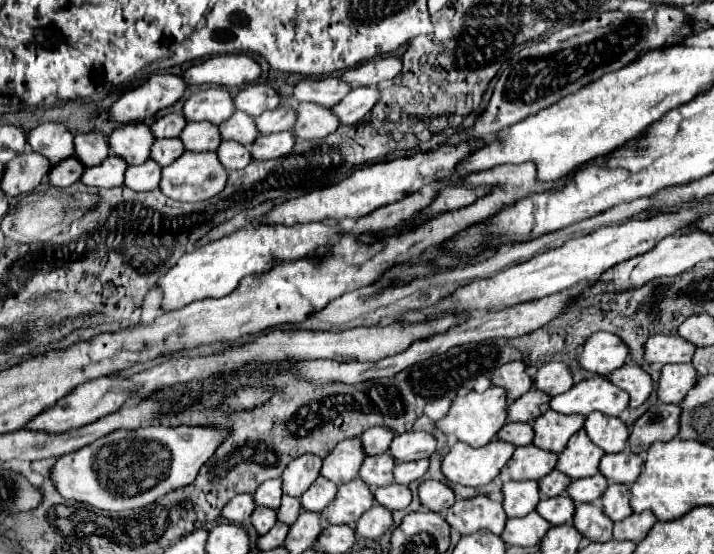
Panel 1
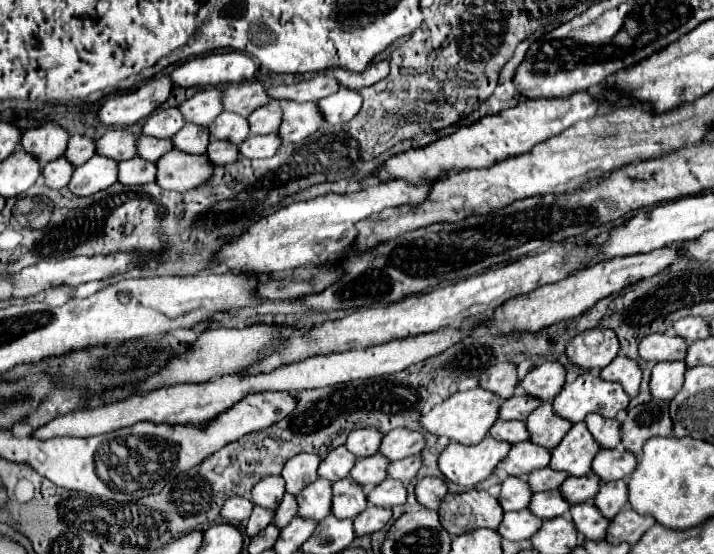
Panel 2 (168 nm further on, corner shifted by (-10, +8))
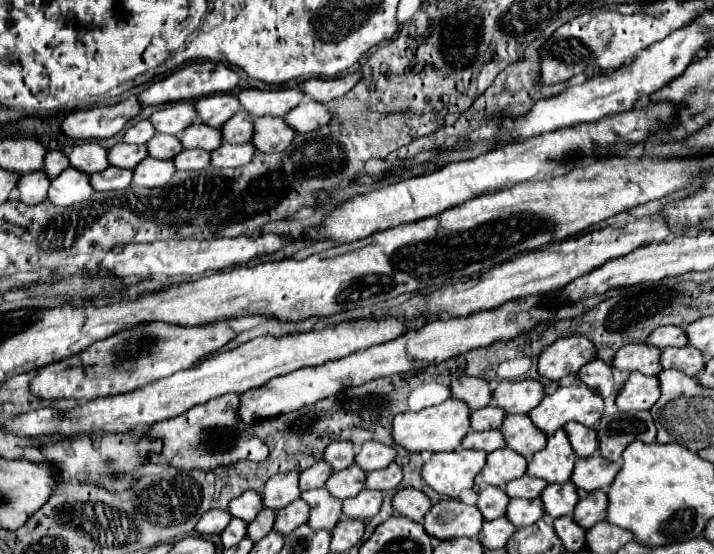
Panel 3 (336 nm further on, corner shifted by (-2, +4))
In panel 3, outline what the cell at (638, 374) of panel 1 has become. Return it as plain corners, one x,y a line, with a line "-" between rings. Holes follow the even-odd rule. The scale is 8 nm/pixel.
592,360
578,372
578,376
586,386
596,388
602,394
602,398
608,398
616,392
612,366
608,366
604,360

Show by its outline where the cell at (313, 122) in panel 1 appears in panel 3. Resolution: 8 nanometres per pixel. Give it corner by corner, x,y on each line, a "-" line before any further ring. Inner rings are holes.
260,116
254,120
254,138
252,144
260,152
282,152
294,140
292,128
284,124
284,118
276,120
276,116

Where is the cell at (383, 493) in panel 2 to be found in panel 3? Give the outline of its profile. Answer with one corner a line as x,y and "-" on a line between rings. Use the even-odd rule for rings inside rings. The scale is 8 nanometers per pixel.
364,488
364,490
360,490
358,496
344,500
342,510
344,510
344,514
346,514
348,518
368,520
368,518
372,518
372,516
378,514
380,506
382,506
382,492

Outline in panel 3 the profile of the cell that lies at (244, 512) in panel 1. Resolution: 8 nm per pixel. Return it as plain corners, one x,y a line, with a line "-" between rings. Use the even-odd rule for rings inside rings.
210,510
200,518
196,530
202,534
220,534
230,524
230,520
232,516
228,516
228,510

